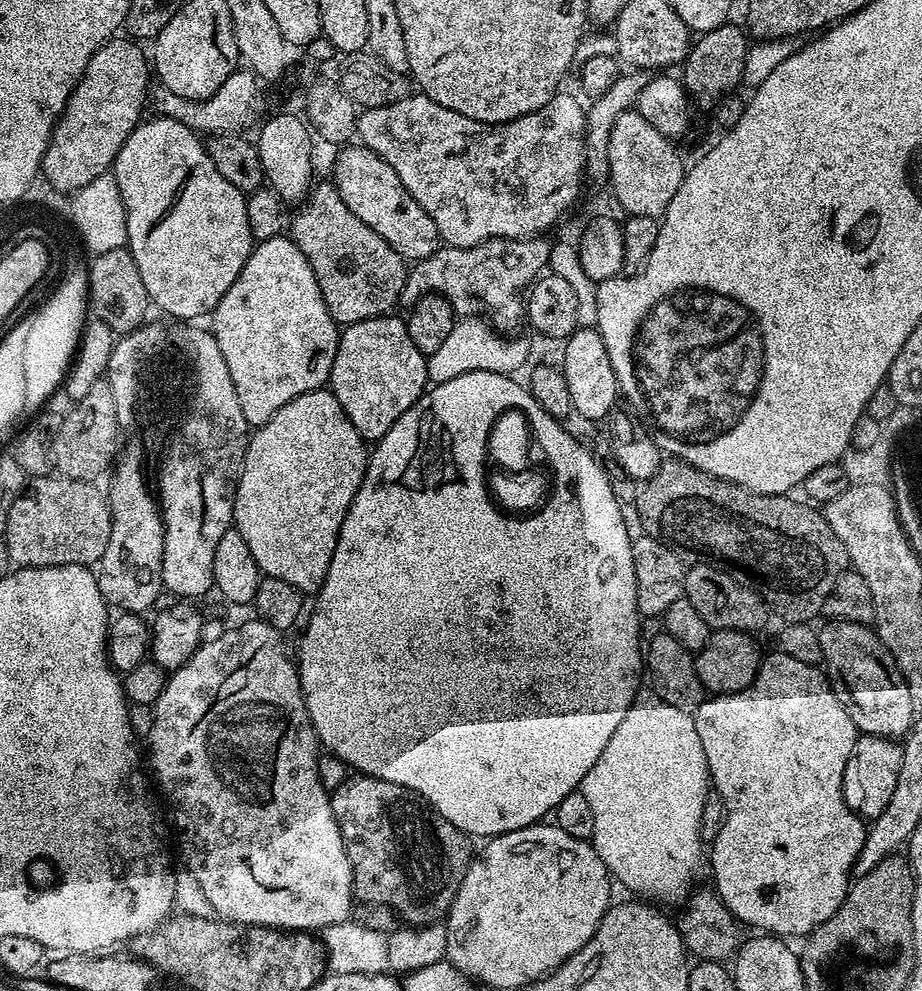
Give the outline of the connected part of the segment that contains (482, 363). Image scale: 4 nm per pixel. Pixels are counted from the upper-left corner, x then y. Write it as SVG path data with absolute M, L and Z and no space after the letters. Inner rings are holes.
M483 318L457 319L442 346L426 356L429 381L432 384L450 382L450 378L458 378L458 374L470 374L474 370L490 370L503 376L516 374L528 360L528 344L524 340L512 339L516 338L495 331Z

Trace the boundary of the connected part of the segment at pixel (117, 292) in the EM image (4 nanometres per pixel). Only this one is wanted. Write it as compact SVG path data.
M127 247L118 250L97 252L91 257L92 265L86 268L88 274L88 307L97 320L106 322L117 334L127 334L145 323L150 301L138 265L128 253Z

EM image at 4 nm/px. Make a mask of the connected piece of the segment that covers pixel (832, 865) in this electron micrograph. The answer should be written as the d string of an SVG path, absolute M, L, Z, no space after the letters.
M773 650L769 656L767 653L761 659L760 669L756 671L754 682L746 686L746 690L706 698L694 709L694 715L698 726L698 739L702 742L702 750L706 750L711 787L720 795L724 803L722 830L718 830L718 838L710 844L712 876L716 879L716 884L714 883L716 895L731 910L741 925L749 924L750 927L756 928L752 930L763 930L777 938L807 937L809 932L822 926L822 922L829 920L838 910L838 906L842 906L844 896L850 887L850 877L853 875L856 859L864 845L865 821L844 801L844 771L858 735L850 714L846 714L842 702L838 702L834 694L827 675L817 665L807 664L790 654Z

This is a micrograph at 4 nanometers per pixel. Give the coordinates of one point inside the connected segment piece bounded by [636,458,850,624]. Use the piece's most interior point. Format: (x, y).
(782, 547)

